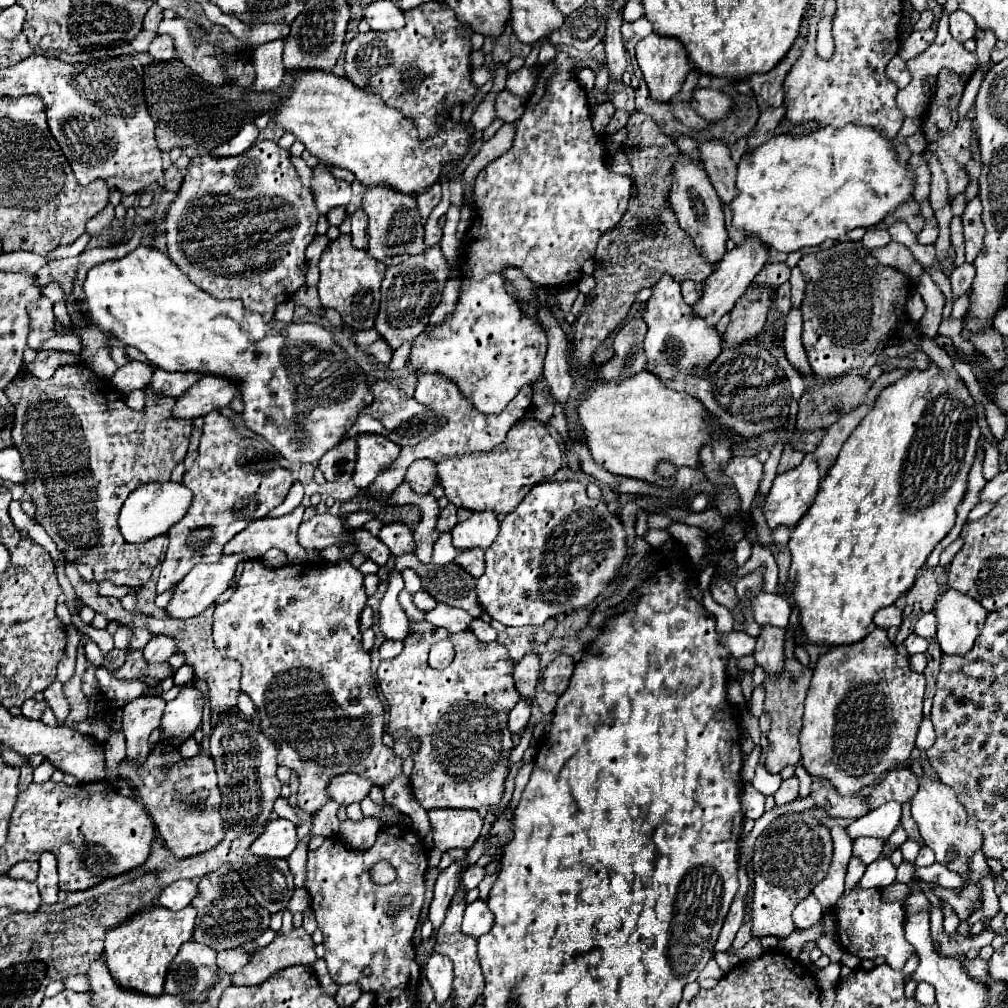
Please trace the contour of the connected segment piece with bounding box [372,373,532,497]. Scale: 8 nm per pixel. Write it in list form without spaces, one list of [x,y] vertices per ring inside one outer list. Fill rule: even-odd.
[[[422,373],[420,379],[418,379],[414,399],[420,401],[422,405],[428,405],[434,413],[440,413],[440,431],[434,433],[432,437],[428,437],[428,441],[422,441],[422,445],[402,447],[402,453],[400,453],[396,465],[392,469],[386,469],[384,473],[380,473],[380,479],[372,487],[372,489],[376,489],[376,497],[380,497],[380,493],[394,491],[404,481],[404,473],[414,459],[428,457],[432,461],[442,461],[442,459],[450,459],[450,457],[456,457],[456,455],[490,451],[496,445],[500,445],[506,439],[512,425],[518,423],[530,411],[530,407],[532,407],[532,387],[530,385],[522,387],[520,393],[506,405],[506,409],[502,413],[486,415],[486,413],[474,409],[472,401],[468,397],[464,397],[462,391],[456,387],[456,383],[450,381],[448,377],[438,375],[438,373]]]

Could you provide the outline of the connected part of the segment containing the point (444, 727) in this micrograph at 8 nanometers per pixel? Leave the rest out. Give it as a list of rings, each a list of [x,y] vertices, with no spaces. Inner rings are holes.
[[[426,621],[412,623],[410,635],[404,641],[404,651],[390,659],[382,661],[378,667],[378,685],[390,705],[390,735],[394,735],[400,729],[406,729],[408,735],[396,739],[394,751],[398,757],[406,759],[412,757],[414,769],[410,777],[412,793],[416,801],[428,811],[436,807],[448,807],[448,809],[492,809],[500,803],[504,795],[504,781],[510,767],[510,753],[514,749],[512,733],[508,731],[508,709],[512,709],[520,701],[520,693],[514,687],[512,679],[512,667],[514,661],[508,655],[508,649],[500,643],[482,643],[476,639],[476,635],[466,629],[460,633],[448,633],[446,629],[434,627]],[[442,639],[450,639],[456,649],[454,661],[438,671],[428,665],[428,653],[432,645],[436,645]],[[410,737],[416,737],[420,741],[416,751],[410,751],[408,743]]]

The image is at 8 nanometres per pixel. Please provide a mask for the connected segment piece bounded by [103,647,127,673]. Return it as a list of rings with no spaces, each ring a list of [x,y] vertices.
[[[114,649],[107,655],[107,664],[105,666],[105,659],[103,666],[111,673],[118,670],[124,663],[127,651]]]

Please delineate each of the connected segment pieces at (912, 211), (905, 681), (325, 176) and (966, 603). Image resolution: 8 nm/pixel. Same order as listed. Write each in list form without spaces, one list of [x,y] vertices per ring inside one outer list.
[[[910,201],[900,205],[900,209],[896,213],[892,213],[892,223],[894,221],[904,221],[914,235],[918,235],[924,229],[924,217],[920,215],[920,205],[918,201]]]
[[[874,629],[862,641],[852,645],[830,647],[818,659],[806,695],[804,727],[800,733],[800,763],[808,775],[830,781],[842,797],[854,795],[860,789],[878,783],[884,773],[906,765],[922,723],[922,701],[924,675],[910,671],[910,659],[898,655],[884,629]]]
[[[316,165],[312,169],[312,181],[310,181],[310,189],[318,207],[320,215],[328,215],[330,209],[340,207],[340,205],[348,205],[350,201],[350,185],[346,181],[340,181],[336,177],[332,177],[330,169],[326,165]]]
[[[948,589],[936,603],[936,621],[942,653],[946,655],[964,655],[974,647],[976,637],[980,635],[988,613],[972,597],[964,597],[954,589]]]

